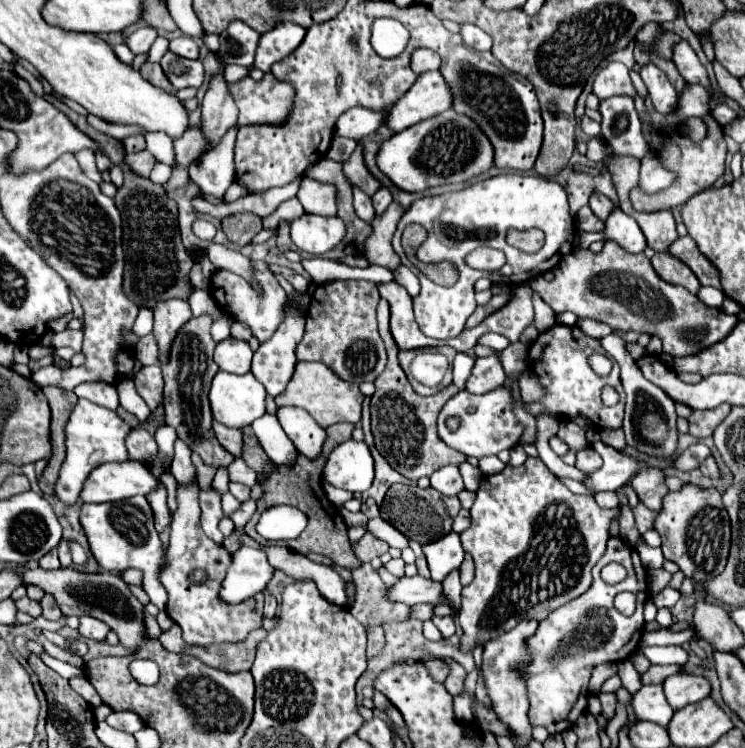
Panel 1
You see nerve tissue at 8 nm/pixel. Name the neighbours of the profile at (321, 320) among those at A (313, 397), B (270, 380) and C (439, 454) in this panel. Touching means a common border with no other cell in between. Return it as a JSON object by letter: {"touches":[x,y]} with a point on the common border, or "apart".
{"A":{"touches":[331,370]},"B":{"touches":[300,340]},"C":{"touches":[382,339]}}

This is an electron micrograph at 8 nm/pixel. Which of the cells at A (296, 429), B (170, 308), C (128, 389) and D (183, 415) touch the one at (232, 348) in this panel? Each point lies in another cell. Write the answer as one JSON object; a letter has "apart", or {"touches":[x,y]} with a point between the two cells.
{"A":"apart","B":"apart","C":"apart","D":{"touches":[213,359]}}

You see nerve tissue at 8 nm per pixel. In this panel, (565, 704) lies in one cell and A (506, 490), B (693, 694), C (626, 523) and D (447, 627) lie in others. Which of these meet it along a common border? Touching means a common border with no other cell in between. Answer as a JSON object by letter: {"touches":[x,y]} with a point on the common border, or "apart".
{"A":{"touches":[587,589]},"B":"apart","C":{"touches":[626,542]},"D":"apart"}

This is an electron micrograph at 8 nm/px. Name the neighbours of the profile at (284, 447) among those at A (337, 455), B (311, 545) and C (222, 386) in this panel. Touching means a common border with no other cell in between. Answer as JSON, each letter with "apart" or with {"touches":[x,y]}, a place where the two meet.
{"A":"apart","B":{"touches":[267,453]},"C":{"touches":[258,418]}}

